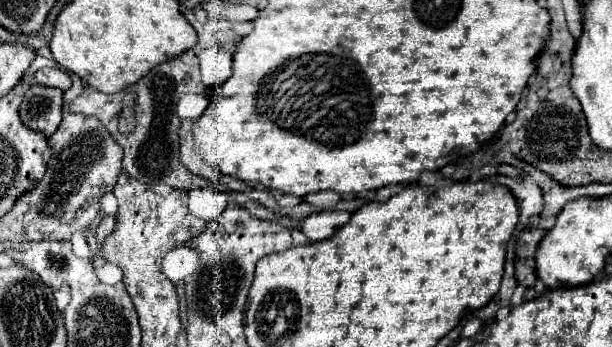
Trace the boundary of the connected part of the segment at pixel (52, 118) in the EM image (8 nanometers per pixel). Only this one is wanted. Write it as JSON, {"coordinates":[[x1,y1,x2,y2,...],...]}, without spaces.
{"coordinates":[[32,85,20,105,20,119,34,131,42,131,48,137,62,121,62,91,56,87]]}

